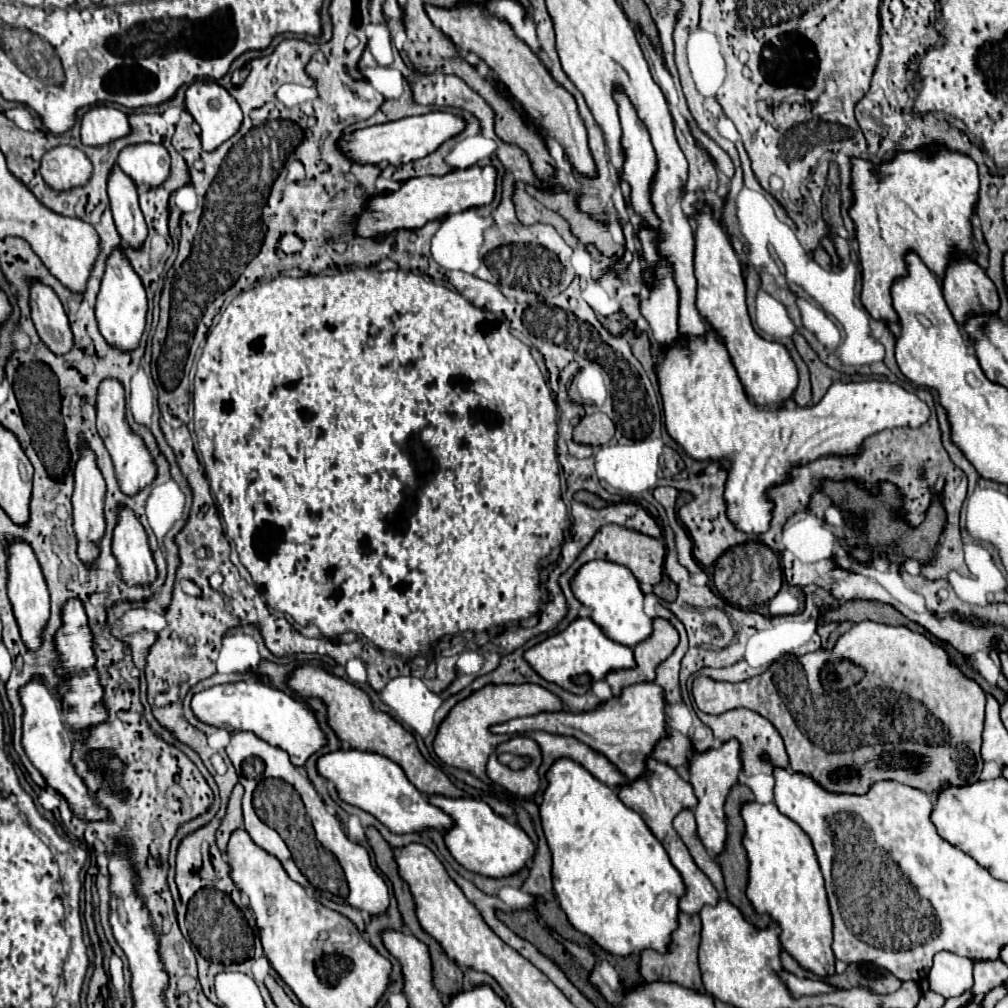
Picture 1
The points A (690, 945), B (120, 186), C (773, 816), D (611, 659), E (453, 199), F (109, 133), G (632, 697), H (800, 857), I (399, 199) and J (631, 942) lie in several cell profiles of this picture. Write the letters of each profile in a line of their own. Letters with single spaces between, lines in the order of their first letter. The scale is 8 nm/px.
A
B
C H
D
E I
F
G
J

